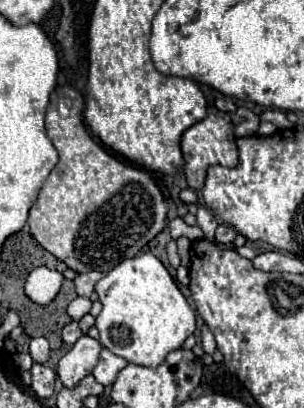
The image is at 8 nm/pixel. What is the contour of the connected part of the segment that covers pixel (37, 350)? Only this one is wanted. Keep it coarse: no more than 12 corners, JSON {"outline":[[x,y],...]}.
{"outline":[[34,337],[30,355],[36,363],[50,359],[46,337]]}

